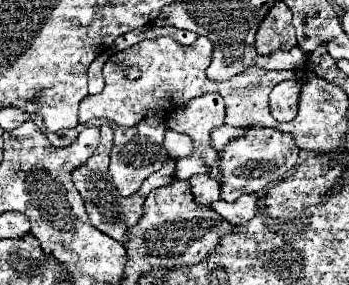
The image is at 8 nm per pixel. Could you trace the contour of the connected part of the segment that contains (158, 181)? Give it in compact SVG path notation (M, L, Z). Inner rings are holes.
M102 125L102 129L100 129L100 143L98 143L94 155L92 155L80 169L76 169L76 171L72 173L72 181L74 181L76 189L80 191L80 195L82 195L84 201L86 201L86 211L88 211L90 223L92 223L98 231L102 231L102 233L106 233L108 237L112 237L112 239L120 241L122 245L126 245L126 243L128 243L128 229L130 229L132 225L136 225L136 221L140 221L140 217L142 217L142 203L144 203L144 199L148 197L148 193L150 193L152 189L170 185L170 183L176 179L176 177L174 177L176 163L174 163L174 161L164 163L162 169L156 171L156 173L152 173L152 175L142 183L140 191L136 191L132 197L120 197L120 195L112 189L112 185L108 183L108 179L106 179L108 149L110 149L110 147L112 147L112 129L110 129L108 125Z

